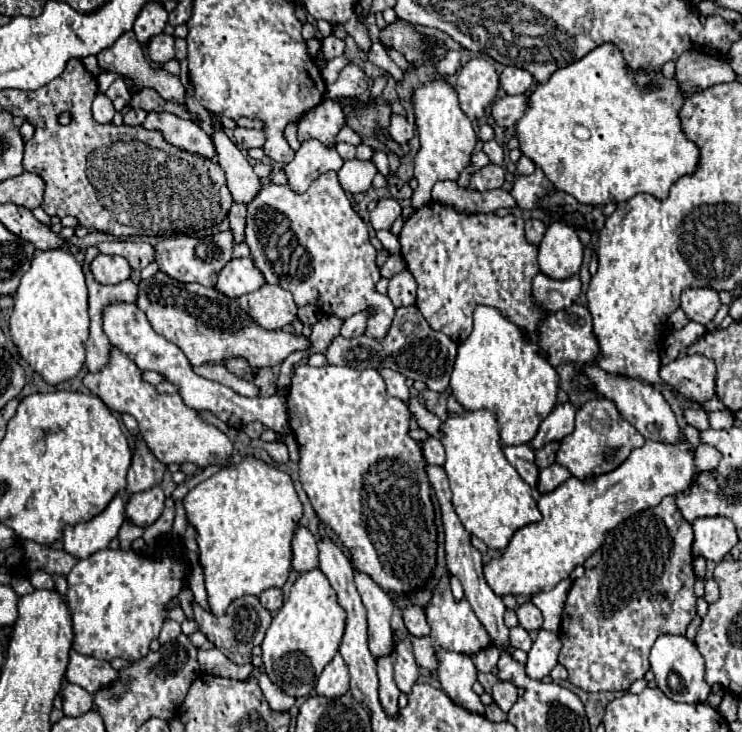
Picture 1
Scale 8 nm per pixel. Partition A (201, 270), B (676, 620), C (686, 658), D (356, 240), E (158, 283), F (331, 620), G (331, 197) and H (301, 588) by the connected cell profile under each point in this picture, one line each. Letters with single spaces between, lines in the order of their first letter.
A
B
C
D G
E
F H

